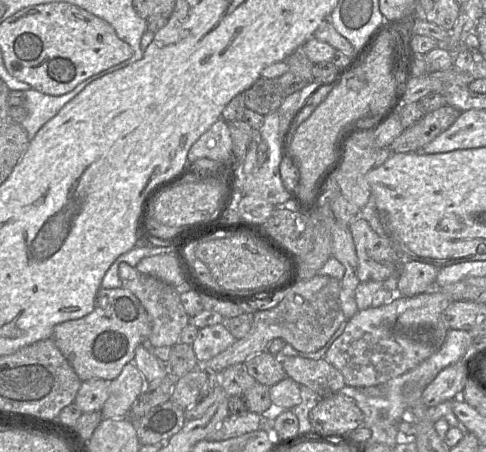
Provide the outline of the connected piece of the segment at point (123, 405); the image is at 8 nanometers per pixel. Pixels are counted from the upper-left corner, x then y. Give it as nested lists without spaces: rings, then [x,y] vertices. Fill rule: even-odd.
[[[133,362],[127,363],[120,374],[110,381],[109,394],[104,403],[102,419],[124,419],[143,391],[143,376]]]

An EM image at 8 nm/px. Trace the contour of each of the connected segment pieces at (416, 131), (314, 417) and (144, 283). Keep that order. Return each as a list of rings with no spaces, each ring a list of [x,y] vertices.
[[[448,105],[426,113],[415,125],[404,129],[388,149],[392,153],[415,153],[446,131],[460,114]]]
[[[341,392],[320,398],[311,410],[309,419],[316,434],[323,436],[333,434],[351,435],[350,432],[363,425],[362,411],[351,397]]]
[[[127,263],[120,264],[118,274],[122,287],[130,290],[139,299],[150,317],[151,332],[147,338],[149,347],[172,347],[179,342],[179,335],[188,324],[189,316],[180,301],[177,290],[156,277],[139,272],[136,267],[131,267]]]

